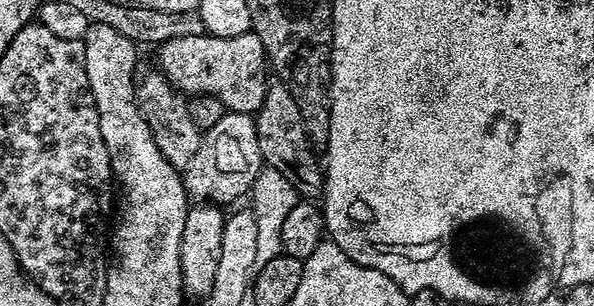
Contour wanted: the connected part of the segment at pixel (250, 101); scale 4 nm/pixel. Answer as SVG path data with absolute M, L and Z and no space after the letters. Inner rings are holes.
M252 31L238 37L210 37L206 32L185 35L160 42L158 49L158 59L169 64L168 84L182 94L206 93L219 99L228 112L250 115L265 102L267 54L265 44Z

